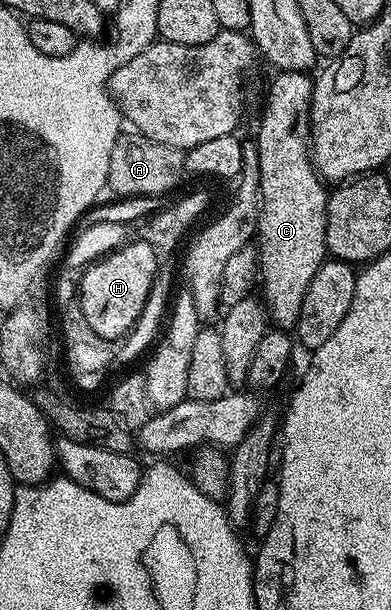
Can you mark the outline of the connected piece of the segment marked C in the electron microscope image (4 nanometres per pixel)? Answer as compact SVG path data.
M279 71L274 74L271 86L267 89L267 98L263 101L263 114L259 117L259 138L257 144L259 147L259 224L257 226L257 256L259 258L259 273L261 274L261 300L266 308L268 318L276 326L294 327L299 321L301 315L301 303L305 303L305 291L309 289L309 283L313 283L313 275L323 266L324 261L328 260L327 252L327 198L328 190L325 188L325 182L320 177L315 165L311 161L311 87L312 78L307 73L298 73L289 71L288 73Z

